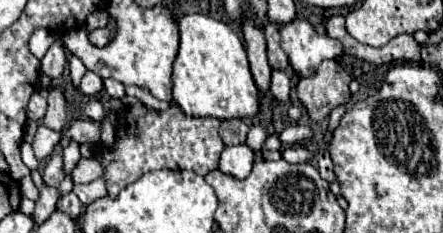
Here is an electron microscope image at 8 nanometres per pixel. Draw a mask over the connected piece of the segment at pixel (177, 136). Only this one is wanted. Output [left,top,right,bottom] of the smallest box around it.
[104,103,224,197]

